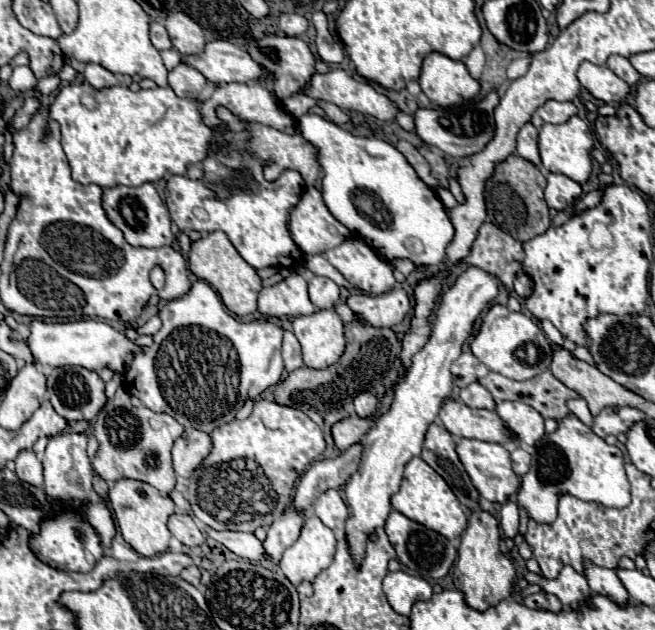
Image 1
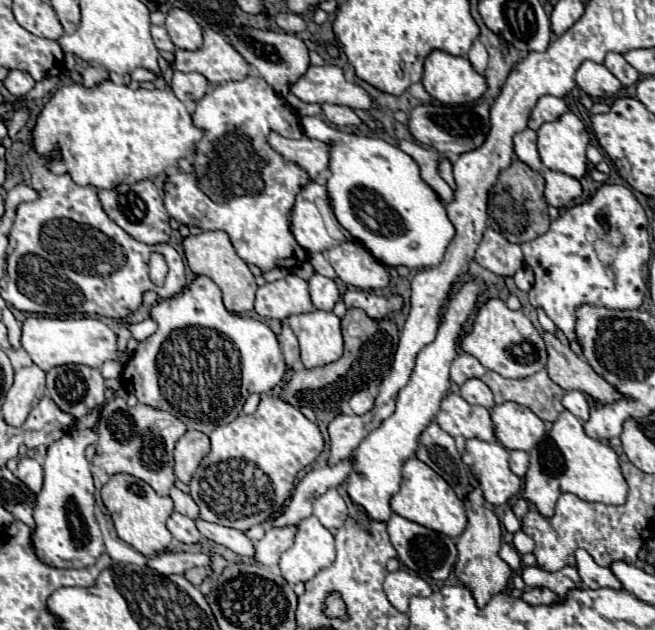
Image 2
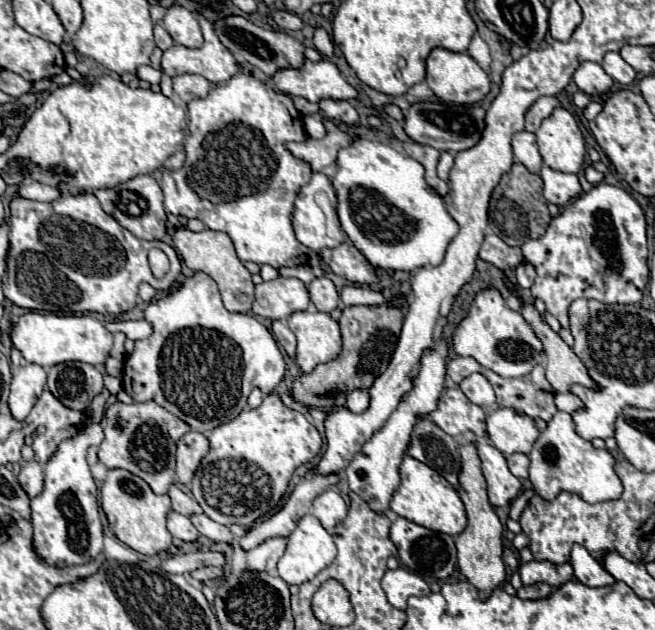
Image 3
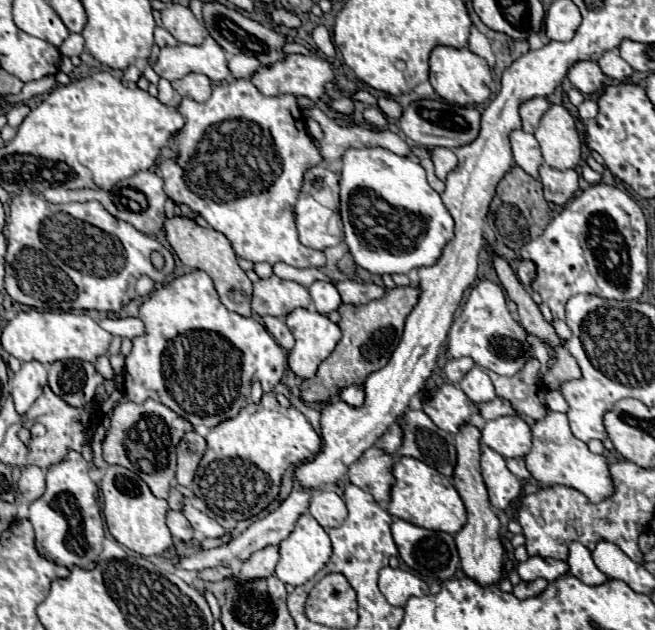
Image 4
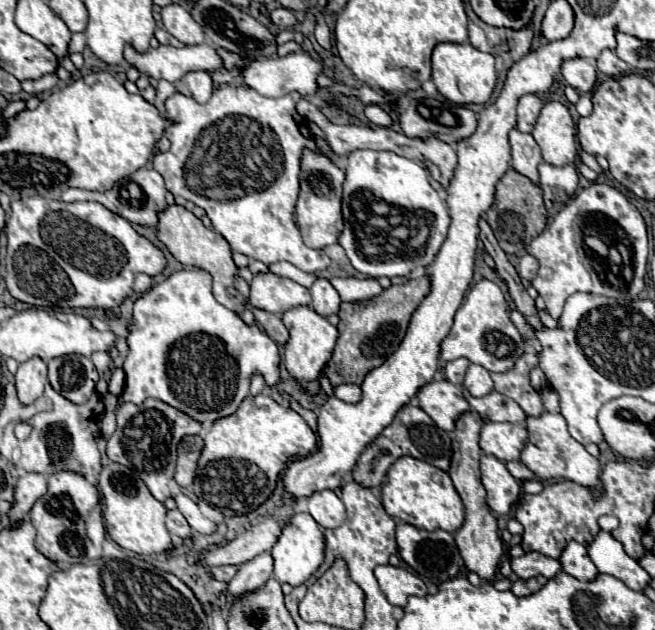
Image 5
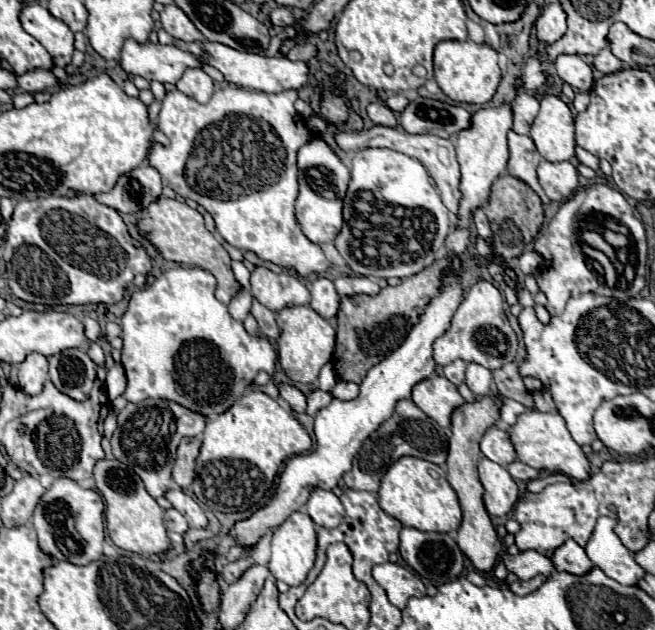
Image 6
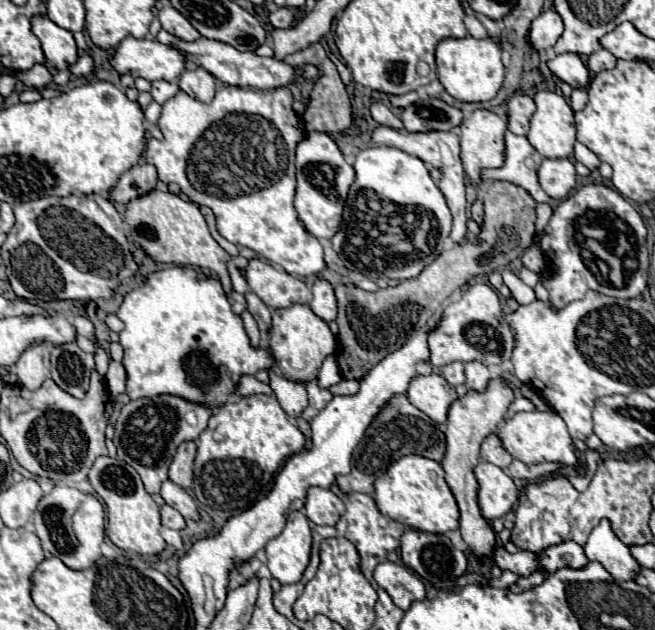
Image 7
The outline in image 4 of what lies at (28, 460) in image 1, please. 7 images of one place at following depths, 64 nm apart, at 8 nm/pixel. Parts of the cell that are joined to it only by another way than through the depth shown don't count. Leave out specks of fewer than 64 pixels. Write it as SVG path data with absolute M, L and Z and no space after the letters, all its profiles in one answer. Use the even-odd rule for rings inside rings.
M36 466L24 468L20 474L20 480L18 480L18 488L20 488L20 494L28 502L34 502L46 490L46 474Z

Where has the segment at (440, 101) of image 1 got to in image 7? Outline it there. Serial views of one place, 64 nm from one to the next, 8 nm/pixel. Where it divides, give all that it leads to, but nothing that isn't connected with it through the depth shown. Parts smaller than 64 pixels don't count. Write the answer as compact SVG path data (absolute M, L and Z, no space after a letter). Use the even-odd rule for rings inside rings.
M486 36L482 40L466 38L446 38L436 48L438 80L444 84L446 92L462 102L486 102L492 100L504 82L504 64L500 44Z

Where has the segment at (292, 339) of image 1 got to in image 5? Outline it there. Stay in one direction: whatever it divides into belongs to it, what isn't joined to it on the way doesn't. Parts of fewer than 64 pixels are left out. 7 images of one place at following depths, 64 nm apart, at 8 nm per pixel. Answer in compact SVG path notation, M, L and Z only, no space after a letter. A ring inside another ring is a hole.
M252 308L252 314L256 316L258 326L262 326L264 332L266 332L272 340L276 340L280 346L286 344L286 340L288 340L288 330L284 328L284 324L282 324L282 320L280 320L278 314L272 314L272 312L266 312L266 310L260 310L260 308Z

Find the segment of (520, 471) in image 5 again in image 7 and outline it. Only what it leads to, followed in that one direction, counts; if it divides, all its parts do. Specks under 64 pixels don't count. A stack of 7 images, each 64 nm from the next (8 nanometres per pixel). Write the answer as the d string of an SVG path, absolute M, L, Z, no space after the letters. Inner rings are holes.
M512 460L510 468L508 468L508 474L512 478L522 478L522 480L540 480L544 476L550 476L554 472L560 470L562 464L554 464L554 462L540 462L540 464L524 464L520 460Z

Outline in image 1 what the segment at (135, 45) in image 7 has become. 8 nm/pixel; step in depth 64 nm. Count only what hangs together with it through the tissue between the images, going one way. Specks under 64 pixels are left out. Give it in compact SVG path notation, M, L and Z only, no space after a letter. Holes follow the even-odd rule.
M228 40L206 42L206 48L198 56L184 56L184 64L190 64L214 84L222 82L254 82L266 78L262 68L246 54L246 50L230 44Z

